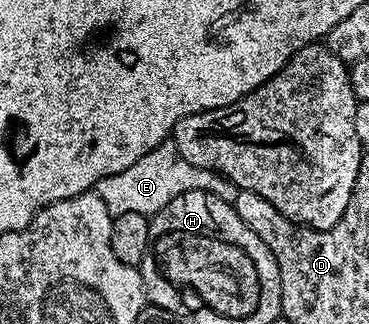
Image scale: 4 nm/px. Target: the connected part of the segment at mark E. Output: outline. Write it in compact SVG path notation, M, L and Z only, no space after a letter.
M166 141L139 157L139 161L131 165L131 169L123 169L123 173L100 179L95 194L103 201L103 205L107 205L112 216L119 213L143 213L152 217L158 215L171 201L175 201L175 197L185 191L209 191L215 197L233 204L238 190L230 179L207 169L199 169L181 159L177 155L176 146L171 141Z

